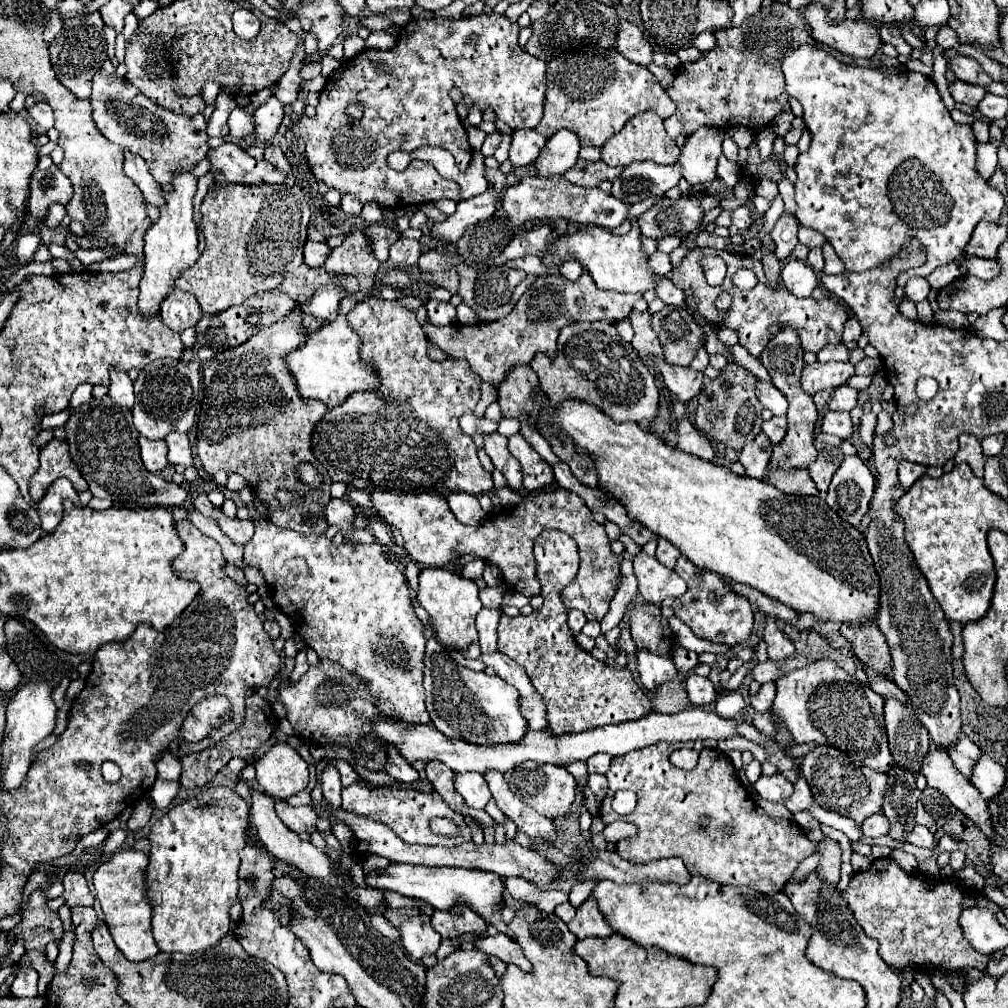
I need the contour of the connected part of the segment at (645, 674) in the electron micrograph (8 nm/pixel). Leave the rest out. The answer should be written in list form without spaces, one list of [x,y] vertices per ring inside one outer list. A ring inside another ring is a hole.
[[[643,648],[637,652],[637,660],[639,660],[639,666],[637,666],[639,678],[647,690],[653,690],[665,680],[671,680],[673,676],[677,676],[675,664],[669,658],[663,658],[655,652],[649,652]]]

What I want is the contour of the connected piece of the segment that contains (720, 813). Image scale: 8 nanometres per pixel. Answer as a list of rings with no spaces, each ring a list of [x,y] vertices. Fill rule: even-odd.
[[[657,742],[653,746],[633,750],[625,756],[617,756],[605,774],[609,782],[609,796],[601,802],[601,820],[605,824],[615,820],[631,822],[639,830],[637,836],[615,844],[615,852],[621,858],[633,864],[647,864],[659,858],[677,856],[685,862],[689,874],[709,876],[719,884],[745,884],[757,892],[773,894],[787,884],[799,862],[819,848],[823,858],[817,866],[817,874],[837,886],[841,848],[835,840],[827,838],[823,842],[811,842],[793,820],[775,820],[767,816],[767,812],[749,798],[725,752],[703,748],[699,764],[687,772],[669,762],[669,754],[679,748],[693,748],[693,742]],[[617,790],[633,790],[637,794],[637,808],[633,814],[621,816],[611,810],[611,798]],[[703,814],[711,818],[707,832],[699,826],[699,818]]]

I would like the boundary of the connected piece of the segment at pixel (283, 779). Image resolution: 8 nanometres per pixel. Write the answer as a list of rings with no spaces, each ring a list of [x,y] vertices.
[[[275,744],[259,762],[255,762],[257,782],[265,794],[277,800],[301,792],[309,782],[307,762],[289,744]]]

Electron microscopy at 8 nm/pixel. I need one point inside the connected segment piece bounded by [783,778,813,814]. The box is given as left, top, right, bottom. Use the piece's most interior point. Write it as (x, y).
(802, 797)

